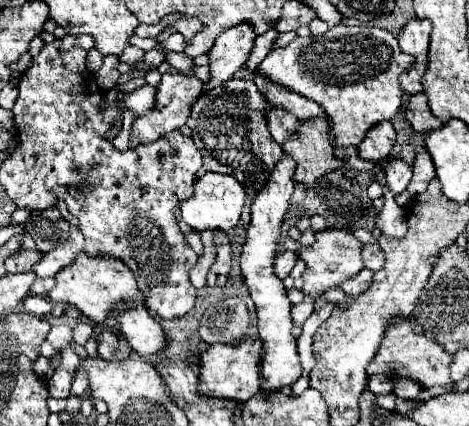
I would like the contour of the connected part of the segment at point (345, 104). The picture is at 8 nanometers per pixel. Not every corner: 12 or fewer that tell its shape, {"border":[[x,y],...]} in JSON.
{"border":[[331,26],[271,50],[259,72],[357,146],[401,108],[413,64],[381,28]]}

